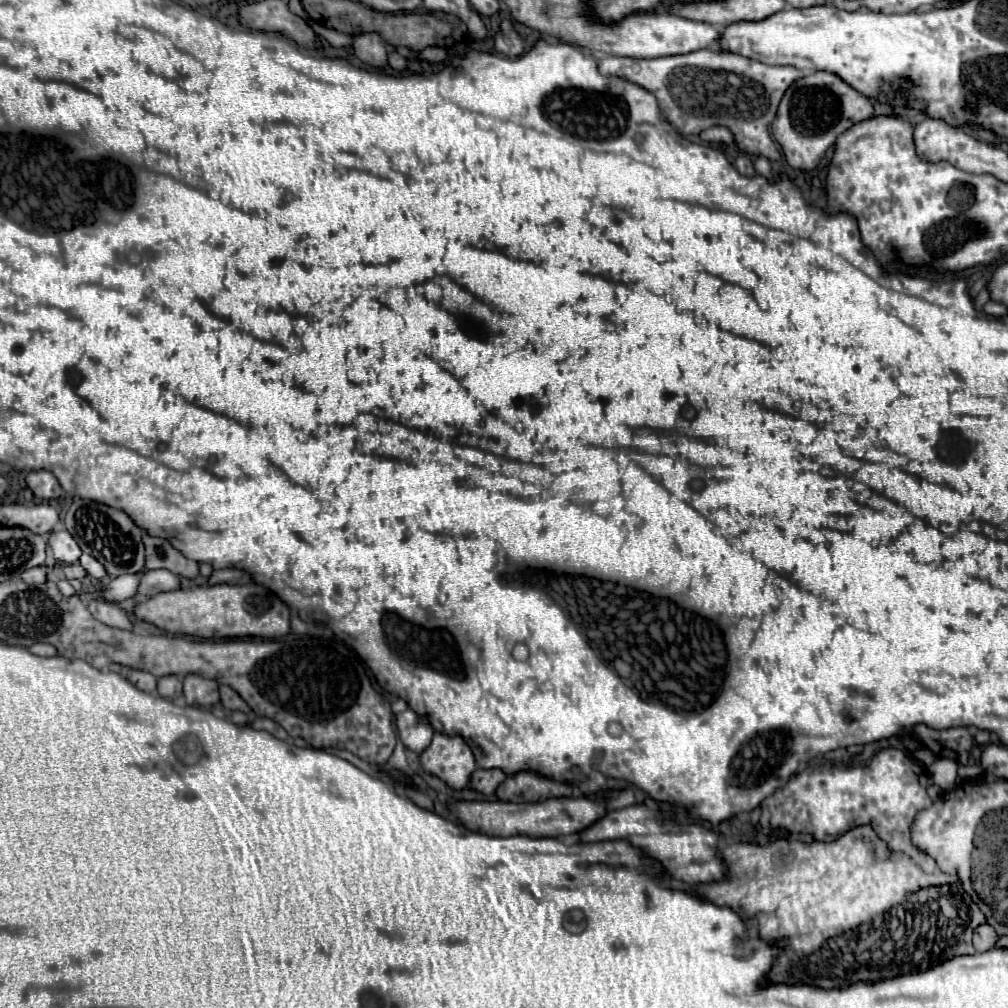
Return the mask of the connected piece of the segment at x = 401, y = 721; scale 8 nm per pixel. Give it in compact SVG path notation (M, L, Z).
M412 708L396 714L396 730L398 730L398 736L404 742L404 746L418 754L424 752L424 748L428 748L428 744L432 742L432 736L434 736L428 716L416 714Z

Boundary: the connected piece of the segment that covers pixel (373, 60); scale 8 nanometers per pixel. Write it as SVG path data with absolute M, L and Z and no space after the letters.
M364 32L354 36L354 54L370 66L384 66L386 64L386 48L382 38L376 32Z

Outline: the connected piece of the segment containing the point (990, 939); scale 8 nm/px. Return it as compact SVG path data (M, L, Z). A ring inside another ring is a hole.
M982 924L982 926L978 926L976 932L974 932L974 946L976 946L978 952L986 952L986 950L994 948L1000 938L1002 938L1002 936L1000 936L990 924Z

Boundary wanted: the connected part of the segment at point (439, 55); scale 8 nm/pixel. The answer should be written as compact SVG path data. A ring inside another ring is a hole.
M434 46L434 48L426 48L426 50L420 54L420 58L429 63L444 62L446 56L448 56L448 52L446 52L444 48L436 48L436 46Z

